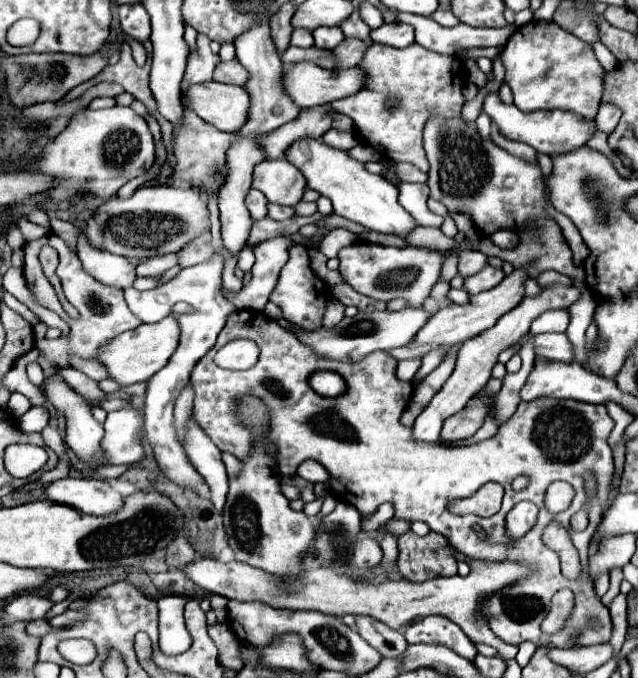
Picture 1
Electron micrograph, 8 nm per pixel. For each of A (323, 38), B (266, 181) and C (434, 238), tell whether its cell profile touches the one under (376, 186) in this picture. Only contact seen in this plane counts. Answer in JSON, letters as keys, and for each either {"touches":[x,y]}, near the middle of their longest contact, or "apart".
{"A":"apart","B":{"touches":[298,170]},"C":{"touches":[410,232]}}

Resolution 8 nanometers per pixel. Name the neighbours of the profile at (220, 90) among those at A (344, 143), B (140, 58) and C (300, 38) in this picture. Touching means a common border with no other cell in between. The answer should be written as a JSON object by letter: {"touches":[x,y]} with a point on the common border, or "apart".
{"A":"apart","B":"apart","C":"apart"}

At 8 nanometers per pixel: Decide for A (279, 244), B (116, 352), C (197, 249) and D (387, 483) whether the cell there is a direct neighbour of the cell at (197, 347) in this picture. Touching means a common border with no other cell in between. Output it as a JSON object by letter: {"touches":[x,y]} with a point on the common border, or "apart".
{"A":{"touches":[227,299]},"B":{"touches":[173,352]},"C":{"touches":[198,263]},"D":{"touches":[222,327]}}

